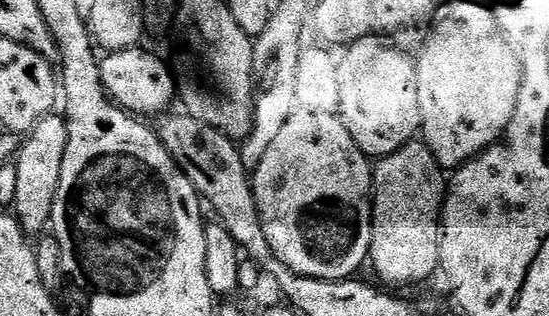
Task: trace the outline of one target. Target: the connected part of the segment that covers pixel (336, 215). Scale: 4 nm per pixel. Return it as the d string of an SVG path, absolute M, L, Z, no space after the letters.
M307 112L297 113L284 125L278 140L270 146L266 156L254 167L251 175L252 184L256 192L256 203L262 220L262 228L266 232L266 240L278 260L286 264L301 278L317 278L318 280L330 280L342 282L351 279L369 261L372 252L372 212L374 209L374 166L368 155L363 154L350 132L346 128L344 119L335 114L310 114Z

